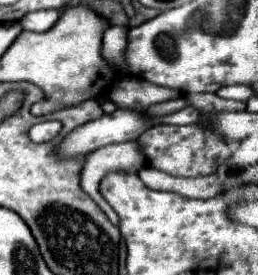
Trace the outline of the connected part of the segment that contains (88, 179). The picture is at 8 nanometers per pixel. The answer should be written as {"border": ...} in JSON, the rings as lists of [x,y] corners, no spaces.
{"border":[[[128,140],[128,142],[120,142],[120,144],[110,144],[110,146],[102,146],[94,152],[90,152],[86,156],[84,168],[80,172],[80,186],[82,190],[104,210],[104,214],[110,218],[110,222],[114,226],[120,226],[120,218],[118,214],[106,204],[106,200],[102,198],[98,186],[100,180],[104,178],[106,170],[120,170],[120,168],[132,168],[134,172],[138,172],[144,166],[146,158],[140,150],[138,140]]]}

